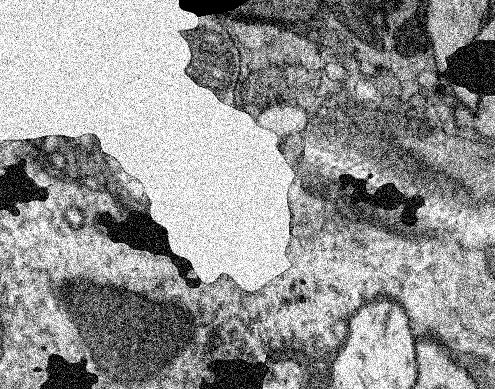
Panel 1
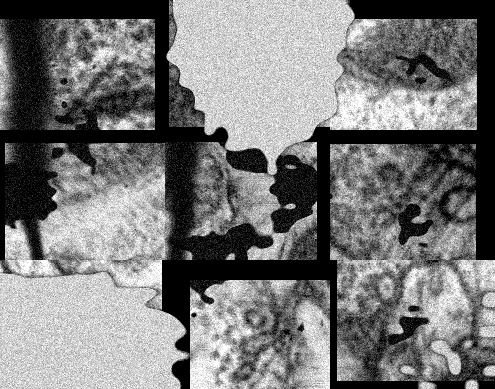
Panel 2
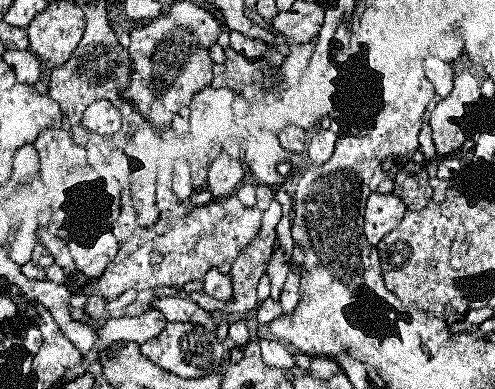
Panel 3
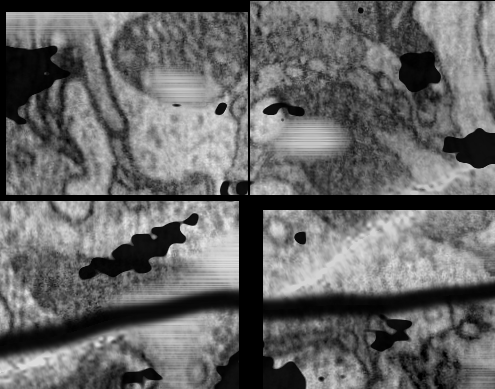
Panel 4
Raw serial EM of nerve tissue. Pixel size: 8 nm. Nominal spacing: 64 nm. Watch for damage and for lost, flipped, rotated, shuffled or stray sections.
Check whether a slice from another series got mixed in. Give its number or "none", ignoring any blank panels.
3

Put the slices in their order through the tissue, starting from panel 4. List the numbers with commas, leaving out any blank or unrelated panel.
4, 2, 1

